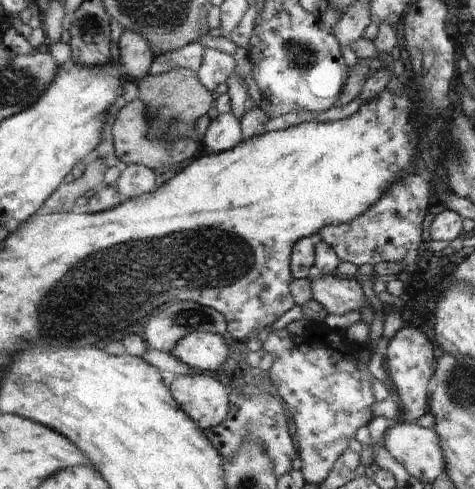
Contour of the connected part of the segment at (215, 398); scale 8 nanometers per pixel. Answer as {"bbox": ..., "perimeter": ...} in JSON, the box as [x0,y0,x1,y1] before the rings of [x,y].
{"bbox":[169,374,227,432],"perimeter":[[[203,374],[177,375],[169,385],[183,410],[205,432],[227,416],[227,392],[218,379]]]}

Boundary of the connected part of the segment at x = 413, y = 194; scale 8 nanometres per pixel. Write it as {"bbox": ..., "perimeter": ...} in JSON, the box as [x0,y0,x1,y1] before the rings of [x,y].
{"bbox":[319,174,428,273],"perimeter":[[[407,174],[405,178],[389,184],[379,200],[375,200],[371,208],[367,208],[355,220],[319,228],[320,239],[333,249],[340,263],[350,262],[356,267],[393,263],[403,266],[401,273],[413,273],[417,248],[422,242],[421,228],[428,203],[428,183],[416,174]]]}

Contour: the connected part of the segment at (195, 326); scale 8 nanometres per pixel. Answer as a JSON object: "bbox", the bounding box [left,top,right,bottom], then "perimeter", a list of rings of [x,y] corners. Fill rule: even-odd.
{"bbox":[144,301,227,353],"perimeter":[[[177,301],[161,305],[155,308],[148,318],[149,320],[145,320],[144,324],[144,339],[150,348],[161,350],[161,352],[171,353],[179,340],[191,332],[203,331],[211,334],[227,332],[227,324],[219,312],[193,301]]]}

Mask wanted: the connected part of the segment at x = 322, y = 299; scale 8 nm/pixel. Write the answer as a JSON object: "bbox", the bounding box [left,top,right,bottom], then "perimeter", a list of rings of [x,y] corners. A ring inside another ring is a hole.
{"bbox":[309,274,367,316],"perimeter":[[[323,274],[309,279],[309,292],[312,299],[320,304],[327,313],[341,316],[365,306],[367,296],[351,278],[337,274]],[[365,296],[365,297],[364,297]]]}

